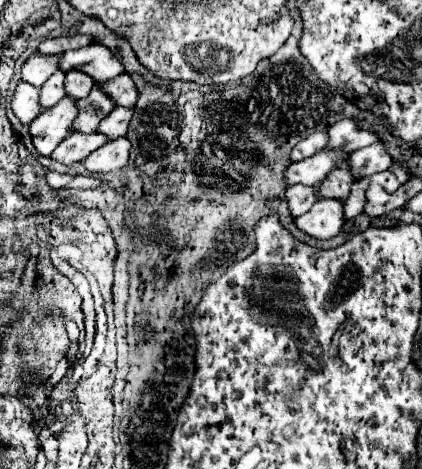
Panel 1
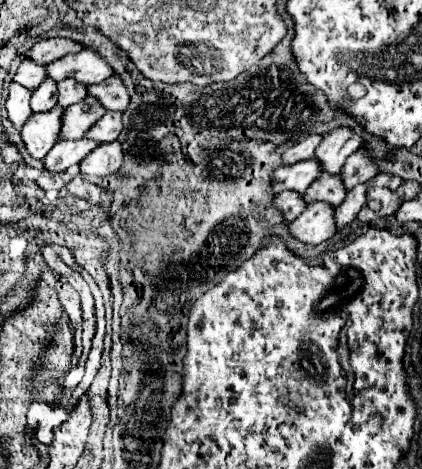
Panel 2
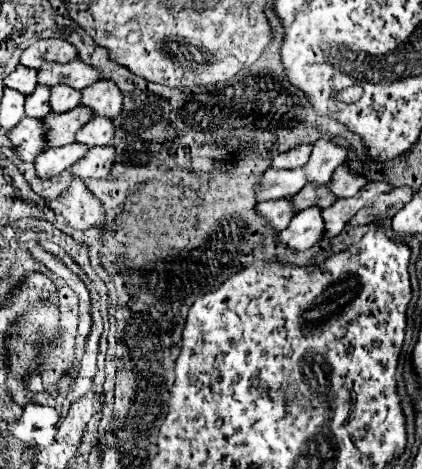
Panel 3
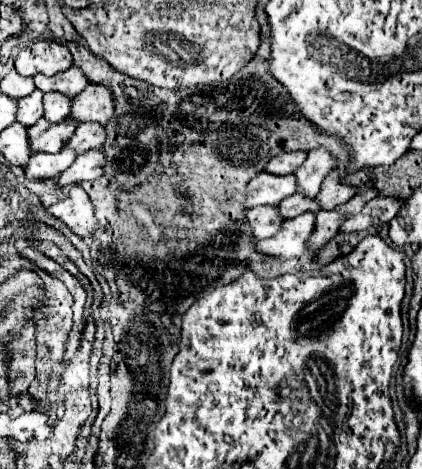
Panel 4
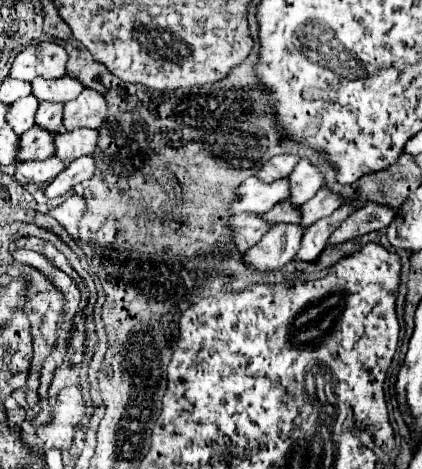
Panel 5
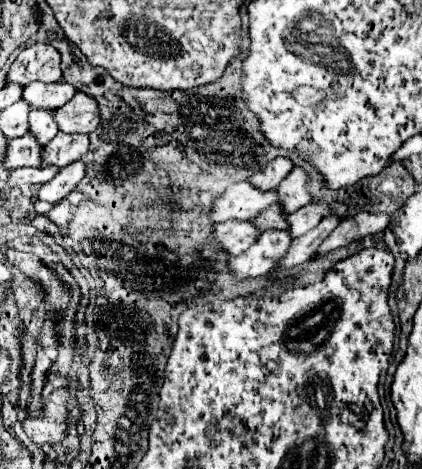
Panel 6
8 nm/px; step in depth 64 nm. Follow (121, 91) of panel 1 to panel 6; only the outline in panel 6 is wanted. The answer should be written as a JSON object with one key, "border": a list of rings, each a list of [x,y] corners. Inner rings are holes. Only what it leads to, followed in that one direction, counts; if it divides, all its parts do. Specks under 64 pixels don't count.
{"border":[[[76,92],[68,104],[56,110],[56,124],[64,134],[88,134],[96,130],[98,122],[100,112],[96,100],[82,92]]]}

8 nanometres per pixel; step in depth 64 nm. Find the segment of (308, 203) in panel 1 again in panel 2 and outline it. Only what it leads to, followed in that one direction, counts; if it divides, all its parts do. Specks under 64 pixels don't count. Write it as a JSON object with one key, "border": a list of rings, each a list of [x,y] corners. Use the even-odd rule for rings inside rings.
{"border":[[[286,190],[274,198],[274,208],[278,208],[282,212],[284,222],[290,224],[298,214],[302,214],[306,210],[306,204],[304,204],[300,192]]]}

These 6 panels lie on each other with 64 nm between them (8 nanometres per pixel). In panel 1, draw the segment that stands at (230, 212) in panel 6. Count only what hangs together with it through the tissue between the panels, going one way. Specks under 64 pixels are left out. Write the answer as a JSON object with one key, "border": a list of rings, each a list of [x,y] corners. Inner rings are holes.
{"border":[[[334,150],[334,152],[318,152],[312,158],[306,158],[302,162],[292,162],[286,172],[284,172],[284,180],[288,186],[292,184],[304,184],[304,186],[312,186],[318,184],[320,180],[324,180],[324,176],[340,166],[346,166],[346,156],[342,156],[342,152]]]}

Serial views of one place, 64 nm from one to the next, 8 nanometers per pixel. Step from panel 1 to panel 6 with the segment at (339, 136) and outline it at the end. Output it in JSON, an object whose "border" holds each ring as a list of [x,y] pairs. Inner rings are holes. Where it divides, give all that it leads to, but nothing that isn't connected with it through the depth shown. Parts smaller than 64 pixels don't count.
{"border":[[[292,168],[292,172],[276,188],[278,202],[286,214],[292,214],[294,210],[298,210],[310,202],[306,182],[308,182],[306,174],[300,168]]]}

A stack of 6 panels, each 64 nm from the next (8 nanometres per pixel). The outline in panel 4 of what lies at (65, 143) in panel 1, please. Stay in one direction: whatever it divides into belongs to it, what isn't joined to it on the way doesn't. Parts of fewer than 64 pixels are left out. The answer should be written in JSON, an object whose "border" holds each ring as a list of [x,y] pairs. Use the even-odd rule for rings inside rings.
{"border":[[[64,148],[56,154],[32,154],[32,160],[28,160],[28,164],[24,164],[22,170],[28,180],[56,178],[76,160],[76,156],[78,154],[68,148]]]}

